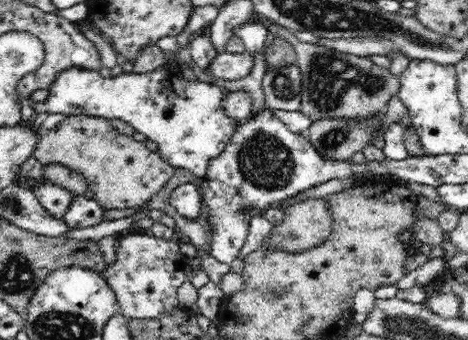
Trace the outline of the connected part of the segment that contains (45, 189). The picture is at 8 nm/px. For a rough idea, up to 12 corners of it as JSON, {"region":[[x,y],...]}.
{"region":[[49,180],[32,185],[49,215],[64,219],[74,194]]}

